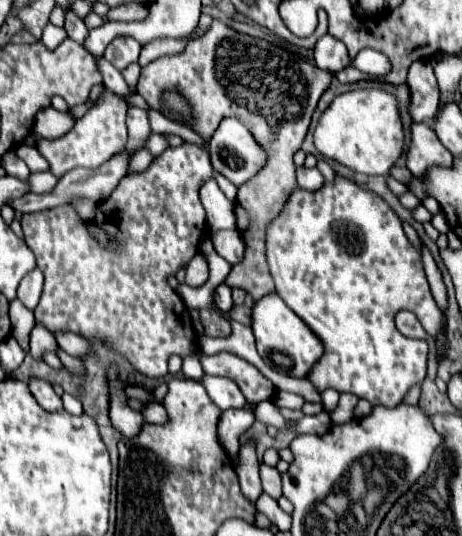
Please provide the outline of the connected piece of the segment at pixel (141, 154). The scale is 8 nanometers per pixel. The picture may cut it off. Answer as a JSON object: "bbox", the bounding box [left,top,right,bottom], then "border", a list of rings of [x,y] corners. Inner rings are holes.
{"bbox":[128,149,152,171],"border":[[[140,149],[132,155],[132,163],[130,163],[130,169],[128,171],[144,171],[150,163],[152,163],[152,155],[146,151],[146,149]]]}

